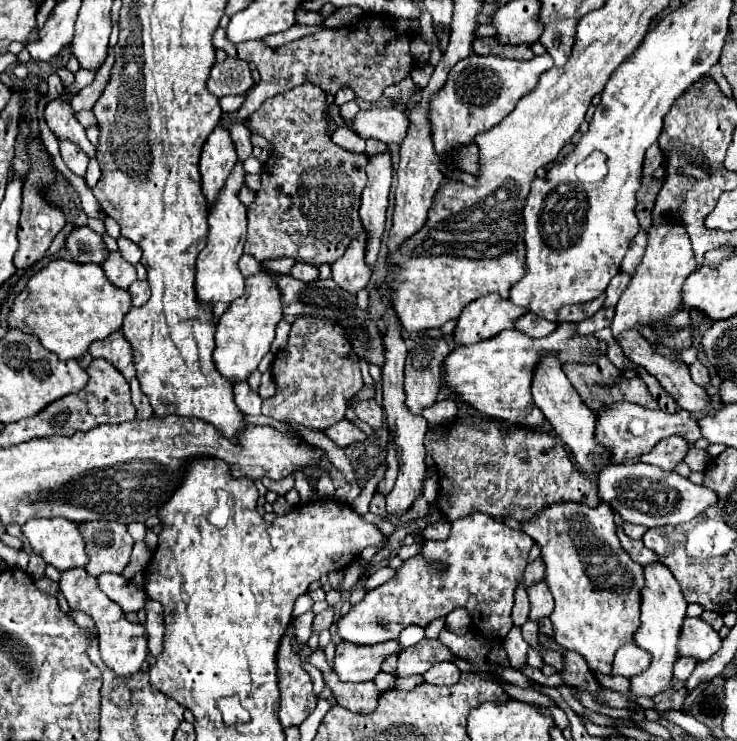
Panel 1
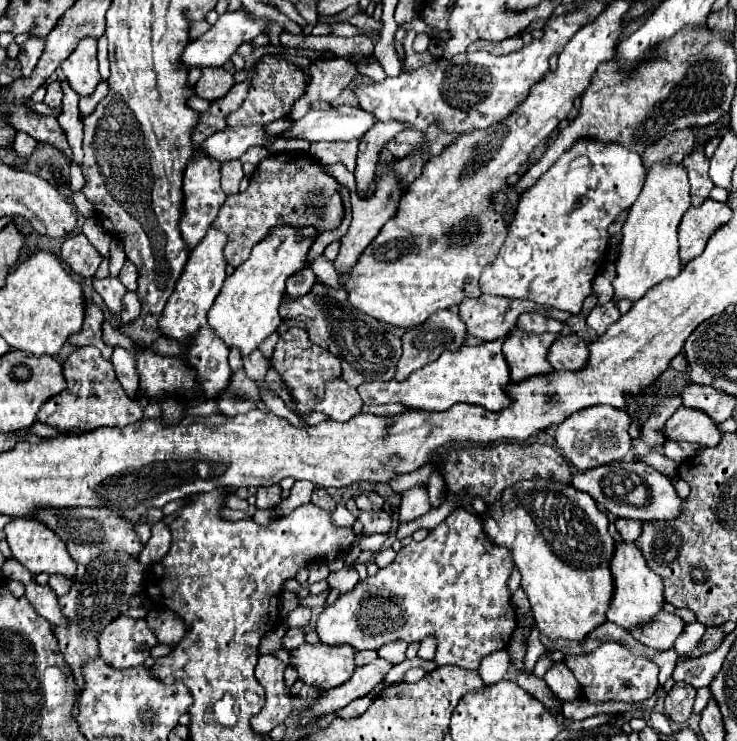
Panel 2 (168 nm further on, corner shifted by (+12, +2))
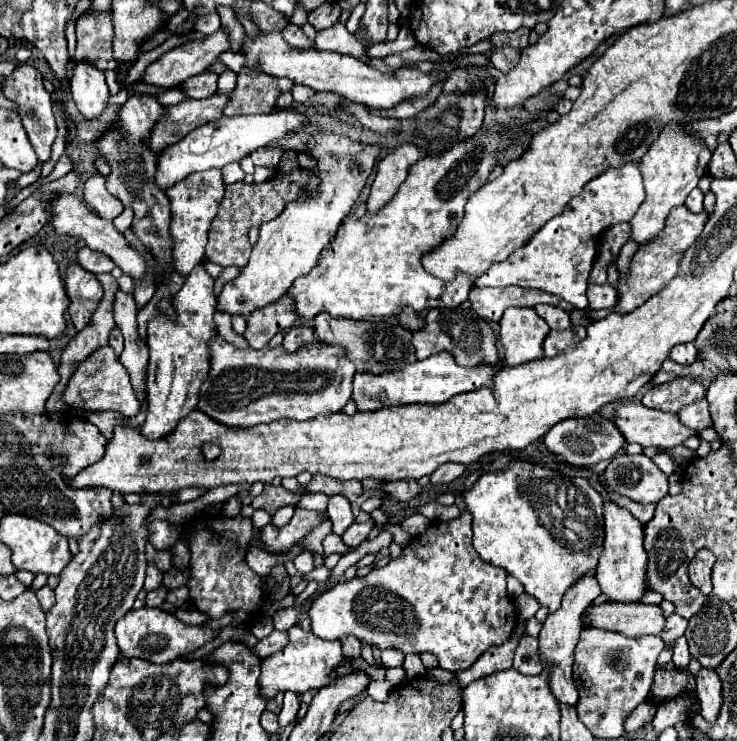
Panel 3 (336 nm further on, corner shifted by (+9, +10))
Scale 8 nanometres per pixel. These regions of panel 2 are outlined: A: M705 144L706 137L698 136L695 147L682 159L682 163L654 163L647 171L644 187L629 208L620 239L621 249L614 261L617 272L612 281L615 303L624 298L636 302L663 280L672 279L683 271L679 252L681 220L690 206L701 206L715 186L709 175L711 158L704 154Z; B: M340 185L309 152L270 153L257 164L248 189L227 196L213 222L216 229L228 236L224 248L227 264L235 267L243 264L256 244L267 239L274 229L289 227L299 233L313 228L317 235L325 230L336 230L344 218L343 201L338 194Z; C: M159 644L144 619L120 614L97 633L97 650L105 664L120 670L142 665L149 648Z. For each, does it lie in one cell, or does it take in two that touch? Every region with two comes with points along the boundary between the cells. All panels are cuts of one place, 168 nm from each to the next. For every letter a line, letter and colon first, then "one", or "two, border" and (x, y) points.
A: two, border (681, 163), (690, 186), (689, 196), (691, 205)
B: one
C: one

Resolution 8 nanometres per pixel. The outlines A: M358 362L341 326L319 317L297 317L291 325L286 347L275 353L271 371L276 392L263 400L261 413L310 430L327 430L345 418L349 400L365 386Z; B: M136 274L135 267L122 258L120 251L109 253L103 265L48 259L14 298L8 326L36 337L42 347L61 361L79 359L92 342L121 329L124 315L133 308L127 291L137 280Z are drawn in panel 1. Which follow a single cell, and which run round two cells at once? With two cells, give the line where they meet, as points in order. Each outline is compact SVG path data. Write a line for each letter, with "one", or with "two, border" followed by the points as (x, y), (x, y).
A: one
B: two, border (101, 265), (101, 270), (107, 279), (112, 284), (126, 291)

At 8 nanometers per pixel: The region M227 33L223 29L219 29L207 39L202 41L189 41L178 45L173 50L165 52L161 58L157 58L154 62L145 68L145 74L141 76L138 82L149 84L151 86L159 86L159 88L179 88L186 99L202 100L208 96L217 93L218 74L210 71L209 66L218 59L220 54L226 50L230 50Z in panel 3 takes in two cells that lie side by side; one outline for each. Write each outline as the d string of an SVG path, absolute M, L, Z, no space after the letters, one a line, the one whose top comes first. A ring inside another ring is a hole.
M219 29L210 36L207 35L207 39L203 39L202 41L185 42L173 48L173 50L165 52L161 58L157 58L157 60L149 64L145 68L145 74L141 76L138 82L151 86L159 86L159 88L167 88L167 90L179 88L180 84L185 82L185 80L205 72L213 61L218 59L220 54L226 50L230 50L229 43L227 33L224 33L223 29Z
M207 69L205 72L185 80L180 84L179 89L186 99L202 100L217 93L217 79L218 74Z

